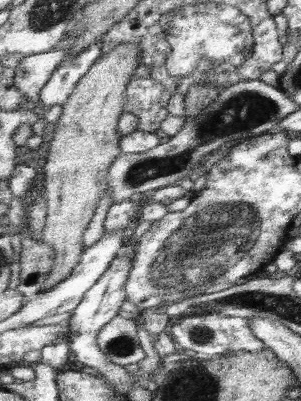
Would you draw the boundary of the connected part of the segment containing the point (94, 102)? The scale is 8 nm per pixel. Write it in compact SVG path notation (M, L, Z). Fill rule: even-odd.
M120 44L111 52L102 54L90 71L76 84L72 95L62 106L61 116L54 122L53 134L48 138L48 157L43 165L43 187L49 210L41 239L55 249L56 259L42 292L70 277L83 257L85 233L99 208L100 201L110 189L109 171L116 159L123 156L123 150L120 149L123 136L119 132L119 121L126 111L128 84L133 80L141 63L141 49L136 44Z

